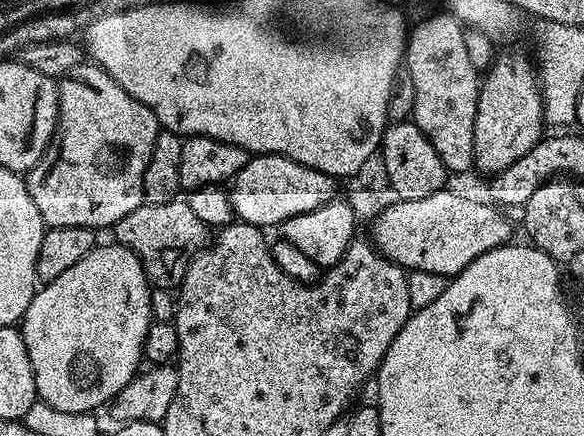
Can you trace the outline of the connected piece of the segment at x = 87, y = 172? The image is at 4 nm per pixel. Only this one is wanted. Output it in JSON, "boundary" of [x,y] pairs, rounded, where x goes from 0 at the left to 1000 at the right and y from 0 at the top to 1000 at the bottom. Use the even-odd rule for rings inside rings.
{"boundary":[[[161,144],[151,151],[151,188],[123,181],[99,188],[101,280],[94,287],[94,312],[70,367],[43,406],[50,447],[57,447],[57,466],[63,466],[63,484],[70,484],[70,502],[80,525],[146,521],[175,530],[182,516],[183,523],[193,521],[214,502],[221,484],[247,468],[248,383],[255,383],[262,328],[276,303],[274,282],[255,245],[221,220],[178,158]]]}

